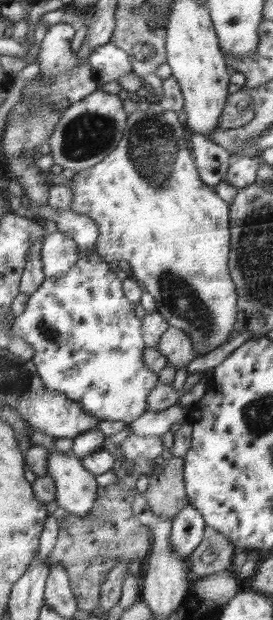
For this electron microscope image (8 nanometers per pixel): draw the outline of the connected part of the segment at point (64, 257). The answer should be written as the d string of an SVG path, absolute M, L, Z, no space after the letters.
M62 232L48 233L41 247L41 258L44 278L48 280L60 278L76 265L80 252L72 238Z

